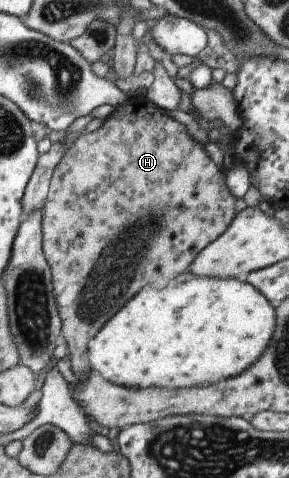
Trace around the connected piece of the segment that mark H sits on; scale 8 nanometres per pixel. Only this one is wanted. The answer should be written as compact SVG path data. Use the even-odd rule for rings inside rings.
M141 97L126 100L112 115L105 119L104 125L92 133L86 133L78 138L67 149L53 171L49 183L49 192L45 199L42 217L42 245L46 261L50 266L51 285L54 299L62 322L61 328L67 342L73 373L78 379L85 378L91 371L89 366L89 340L96 335L109 319L112 319L126 303L141 289L151 284L166 288L173 279L187 271L192 260L209 243L212 243L229 227L232 218L237 214L234 210L235 196L225 186L225 175L220 165L215 165L204 151L203 144L188 134L186 126L166 117L165 112L156 107L150 100Z

